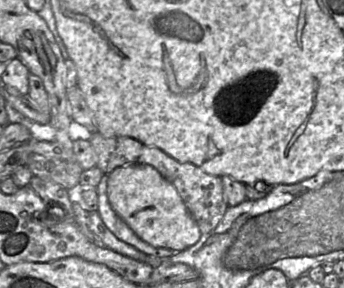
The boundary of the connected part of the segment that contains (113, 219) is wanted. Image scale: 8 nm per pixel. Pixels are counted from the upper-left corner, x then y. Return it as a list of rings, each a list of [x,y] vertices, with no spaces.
[[[103,174],[101,181],[99,182],[97,189],[98,195],[98,212],[108,227],[108,229],[120,240],[133,246],[137,250],[151,256],[156,257],[169,257],[174,255],[176,252],[169,248],[154,247],[147,242],[140,239],[130,227],[114,212],[112,209],[108,195],[107,195],[107,184],[109,174]]]

